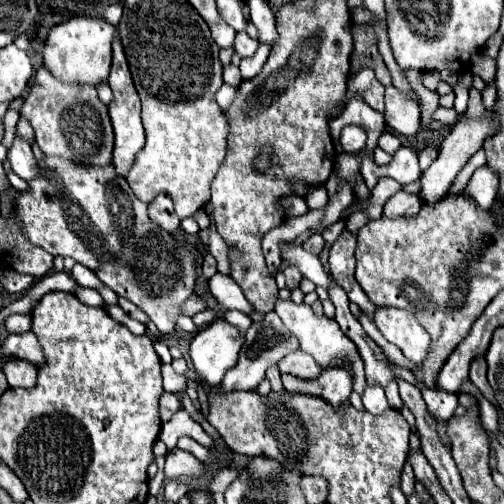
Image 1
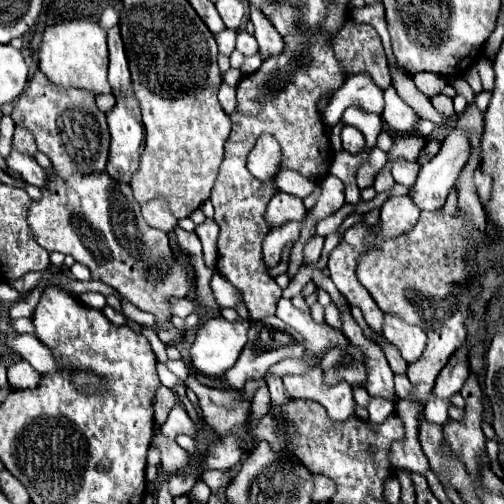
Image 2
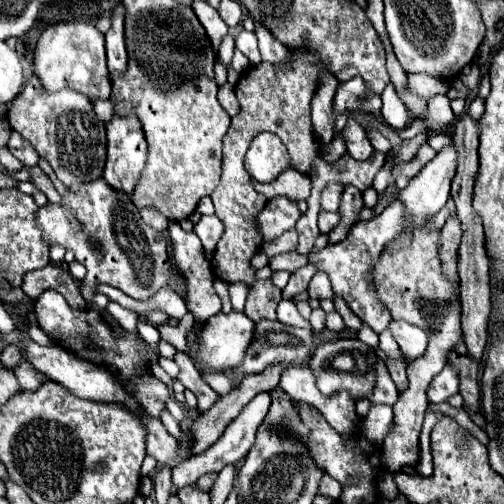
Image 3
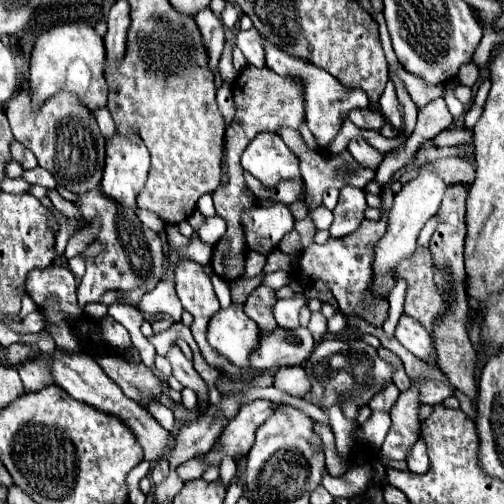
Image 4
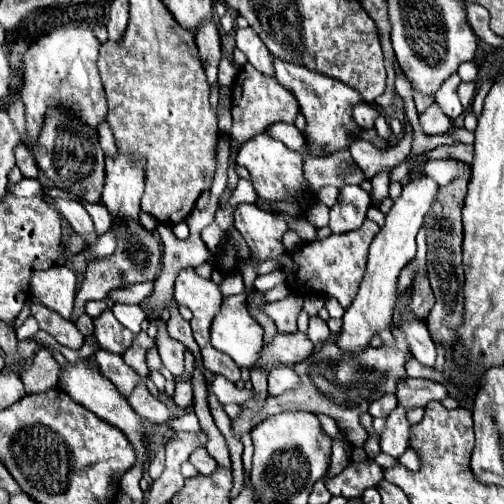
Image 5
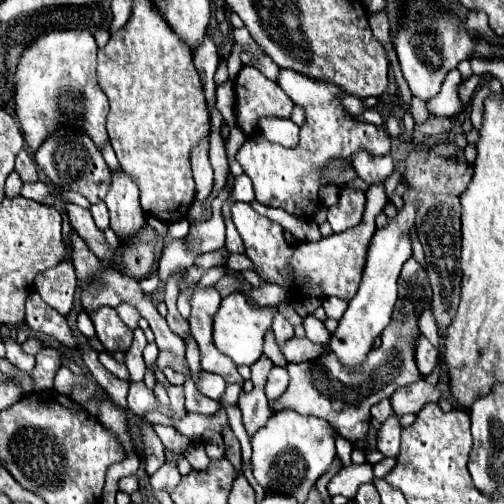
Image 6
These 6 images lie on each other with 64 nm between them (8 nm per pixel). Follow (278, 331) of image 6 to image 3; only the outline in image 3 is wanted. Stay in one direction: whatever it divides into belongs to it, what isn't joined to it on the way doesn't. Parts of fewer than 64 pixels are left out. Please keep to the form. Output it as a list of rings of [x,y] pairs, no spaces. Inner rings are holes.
[[[282,298],[280,304],[278,304],[278,322],[282,324],[288,324],[288,326],[298,326],[298,328],[310,328],[310,324],[300,316],[300,312],[296,310],[296,304],[294,300],[288,300]]]

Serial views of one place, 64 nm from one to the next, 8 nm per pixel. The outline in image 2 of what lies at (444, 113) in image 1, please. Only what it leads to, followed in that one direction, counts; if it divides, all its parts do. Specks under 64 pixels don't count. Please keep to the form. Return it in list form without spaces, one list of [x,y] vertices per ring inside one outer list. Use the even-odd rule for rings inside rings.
[[[390,68],[390,74],[392,74],[392,86],[396,88],[398,96],[416,112],[418,118],[424,118],[424,120],[432,120],[434,124],[446,124],[448,118],[444,118],[442,114],[438,114],[432,104],[430,104],[430,98],[426,98],[412,82],[412,78],[408,74],[402,72],[402,68]]]

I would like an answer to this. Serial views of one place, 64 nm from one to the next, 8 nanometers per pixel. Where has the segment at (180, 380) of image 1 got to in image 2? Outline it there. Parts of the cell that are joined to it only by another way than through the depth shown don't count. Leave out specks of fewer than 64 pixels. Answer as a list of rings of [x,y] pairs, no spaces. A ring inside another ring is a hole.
[[[158,362],[156,365],[158,378],[160,378],[160,382],[164,384],[164,386],[168,386],[168,388],[174,388],[176,384],[180,384],[180,380],[178,380],[178,376],[174,376],[170,370],[166,367],[165,364]]]

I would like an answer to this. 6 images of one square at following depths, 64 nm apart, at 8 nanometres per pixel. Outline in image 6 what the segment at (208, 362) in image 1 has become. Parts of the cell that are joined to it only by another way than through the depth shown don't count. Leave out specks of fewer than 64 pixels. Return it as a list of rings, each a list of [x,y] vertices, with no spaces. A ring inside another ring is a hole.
[[[234,292],[222,300],[220,310],[214,316],[214,344],[222,354],[232,358],[236,366],[252,366],[262,356],[264,334],[268,332],[272,318],[274,318],[274,312],[270,306],[266,308],[250,306],[244,294]]]

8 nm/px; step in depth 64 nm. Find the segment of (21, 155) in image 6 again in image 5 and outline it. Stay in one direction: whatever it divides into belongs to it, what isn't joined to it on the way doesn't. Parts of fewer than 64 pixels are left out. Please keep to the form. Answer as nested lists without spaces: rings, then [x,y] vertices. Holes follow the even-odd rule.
[[[20,144],[16,148],[16,166],[20,168],[24,178],[32,178],[32,180],[36,178],[36,160],[34,160],[32,152],[28,150],[28,146],[24,146],[24,144]]]

